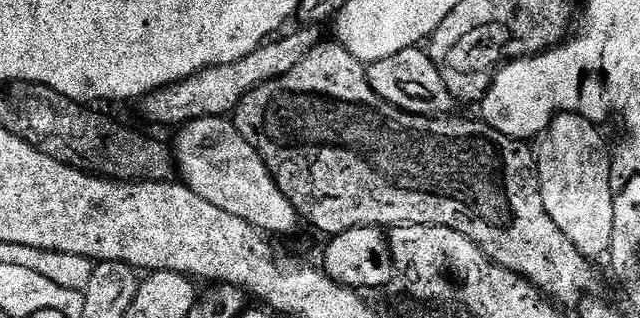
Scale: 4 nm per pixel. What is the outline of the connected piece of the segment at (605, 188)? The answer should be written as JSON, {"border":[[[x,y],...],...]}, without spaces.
{"border":[[[561,113],[551,122],[551,128],[548,132],[542,134],[538,138],[537,144],[537,164],[539,166],[539,190],[541,191],[541,199],[545,203],[545,211],[549,215],[549,219],[553,219],[553,223],[557,223],[557,227],[565,235],[565,239],[569,239],[569,243],[573,243],[573,247],[577,247],[577,251],[581,256],[588,259],[594,259],[608,252],[613,239],[613,219],[615,218],[615,194],[616,190],[611,189],[611,177],[613,181],[613,165],[611,169],[611,161],[607,158],[607,145],[603,142],[603,137],[599,134],[600,126],[594,121],[586,121],[585,118],[579,117],[575,113]]]}

